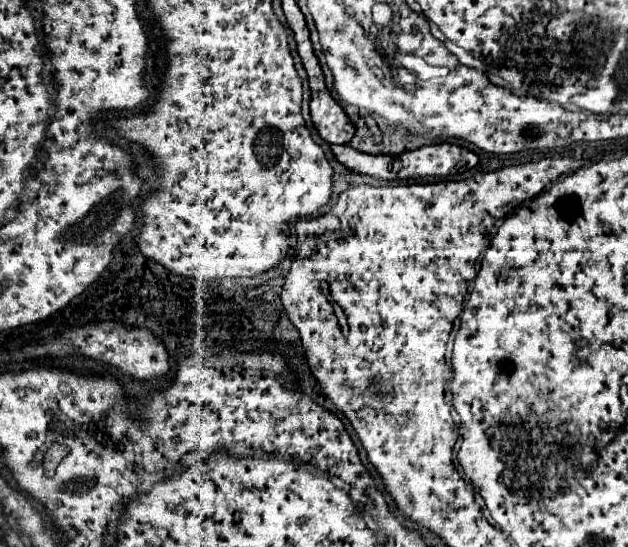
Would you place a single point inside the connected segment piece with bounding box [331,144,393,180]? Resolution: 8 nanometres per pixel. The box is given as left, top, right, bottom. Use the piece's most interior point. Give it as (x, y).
(375, 165)

